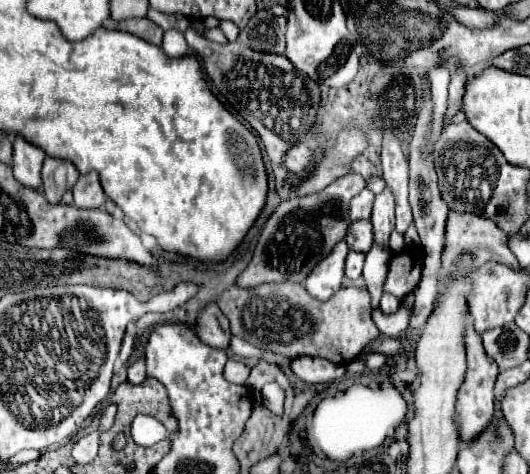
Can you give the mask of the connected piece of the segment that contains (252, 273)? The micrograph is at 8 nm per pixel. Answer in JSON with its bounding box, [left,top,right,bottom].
[235,172,365,288]

